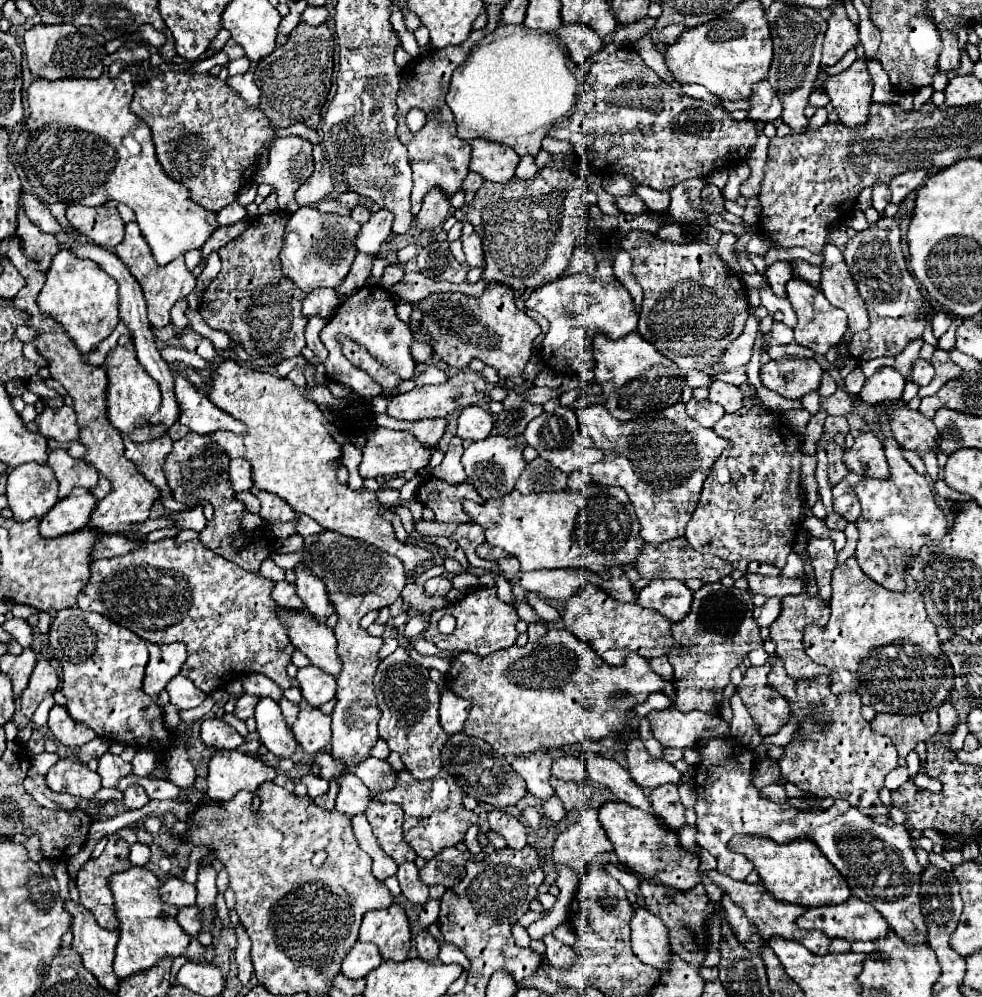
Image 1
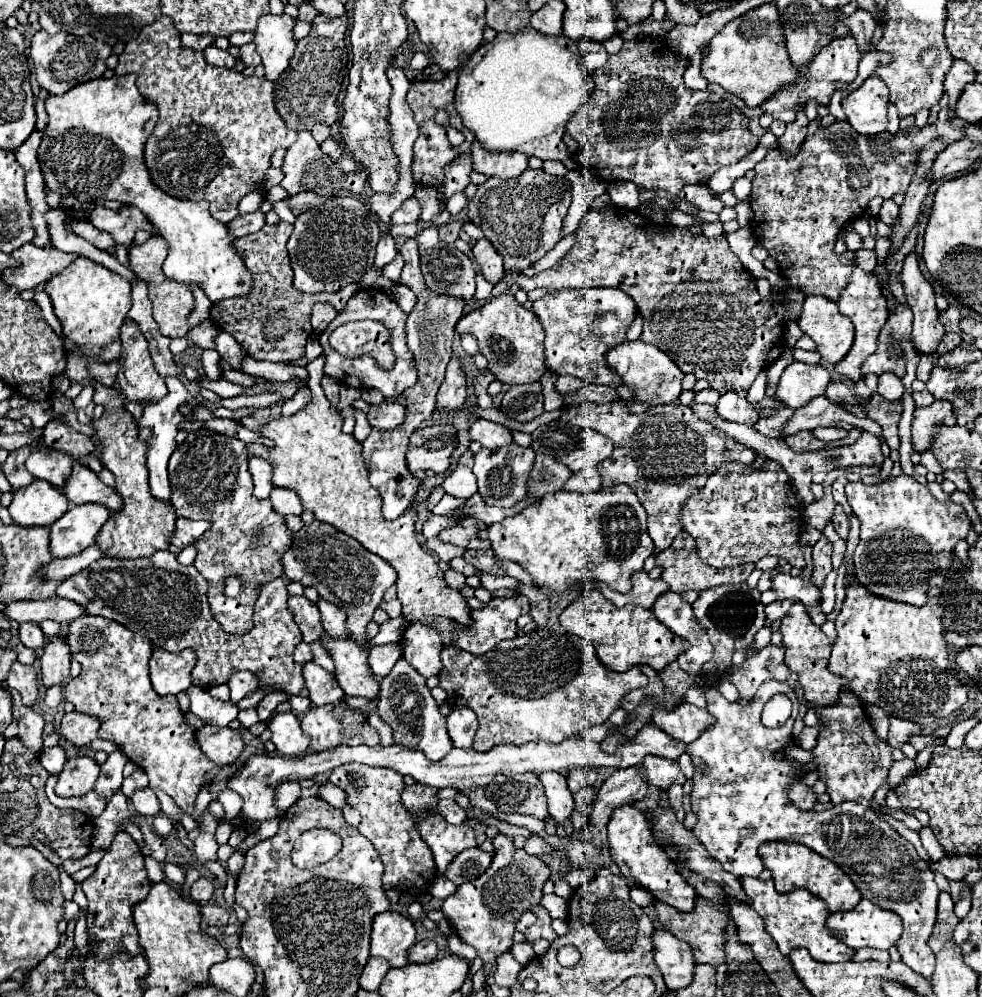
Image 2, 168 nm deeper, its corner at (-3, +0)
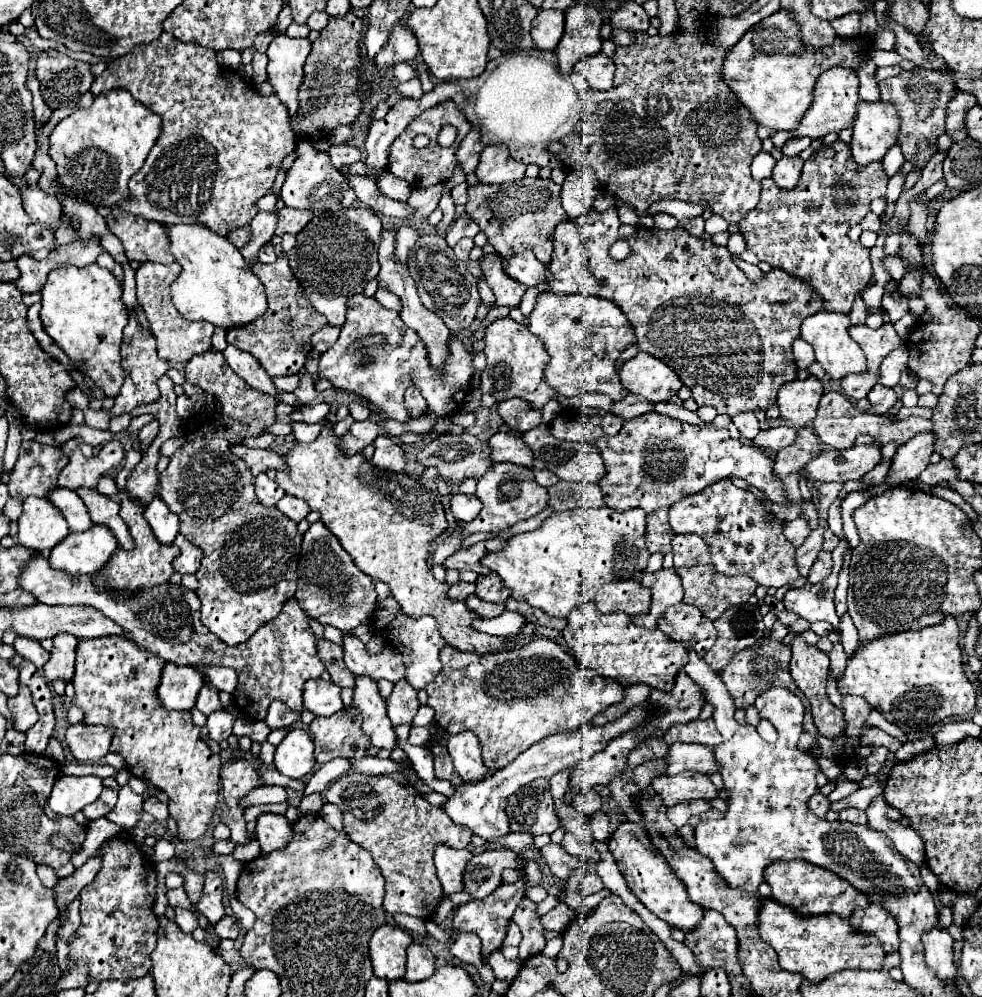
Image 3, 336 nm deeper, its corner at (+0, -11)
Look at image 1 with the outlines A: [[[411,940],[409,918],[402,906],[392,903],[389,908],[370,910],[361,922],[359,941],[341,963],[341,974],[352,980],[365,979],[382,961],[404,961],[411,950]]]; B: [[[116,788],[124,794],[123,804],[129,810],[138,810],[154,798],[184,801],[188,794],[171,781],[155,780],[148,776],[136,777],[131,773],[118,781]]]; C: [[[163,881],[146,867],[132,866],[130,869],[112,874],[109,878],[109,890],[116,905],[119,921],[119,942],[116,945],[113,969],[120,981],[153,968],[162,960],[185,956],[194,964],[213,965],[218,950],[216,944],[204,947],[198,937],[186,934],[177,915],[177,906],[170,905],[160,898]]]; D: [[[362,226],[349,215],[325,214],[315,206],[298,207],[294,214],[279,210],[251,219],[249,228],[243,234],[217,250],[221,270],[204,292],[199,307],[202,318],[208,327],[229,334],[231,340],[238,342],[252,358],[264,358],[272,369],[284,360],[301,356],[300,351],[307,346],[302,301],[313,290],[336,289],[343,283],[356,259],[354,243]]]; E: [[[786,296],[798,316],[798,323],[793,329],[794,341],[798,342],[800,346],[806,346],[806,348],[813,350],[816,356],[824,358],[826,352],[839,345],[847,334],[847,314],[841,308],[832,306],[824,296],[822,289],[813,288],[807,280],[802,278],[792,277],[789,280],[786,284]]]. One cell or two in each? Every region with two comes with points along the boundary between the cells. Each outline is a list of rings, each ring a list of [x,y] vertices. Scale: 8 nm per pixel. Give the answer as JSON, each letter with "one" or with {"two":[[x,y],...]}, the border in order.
{"A":{"two":[[358,941],[372,943],[379,951],[383,960]]},"B":{"two":[[122,791],[129,784],[138,783],[151,798]]},"C":"one","D":{"two":[[291,214],[285,226],[278,257],[282,274],[306,293]]},"E":"one"}

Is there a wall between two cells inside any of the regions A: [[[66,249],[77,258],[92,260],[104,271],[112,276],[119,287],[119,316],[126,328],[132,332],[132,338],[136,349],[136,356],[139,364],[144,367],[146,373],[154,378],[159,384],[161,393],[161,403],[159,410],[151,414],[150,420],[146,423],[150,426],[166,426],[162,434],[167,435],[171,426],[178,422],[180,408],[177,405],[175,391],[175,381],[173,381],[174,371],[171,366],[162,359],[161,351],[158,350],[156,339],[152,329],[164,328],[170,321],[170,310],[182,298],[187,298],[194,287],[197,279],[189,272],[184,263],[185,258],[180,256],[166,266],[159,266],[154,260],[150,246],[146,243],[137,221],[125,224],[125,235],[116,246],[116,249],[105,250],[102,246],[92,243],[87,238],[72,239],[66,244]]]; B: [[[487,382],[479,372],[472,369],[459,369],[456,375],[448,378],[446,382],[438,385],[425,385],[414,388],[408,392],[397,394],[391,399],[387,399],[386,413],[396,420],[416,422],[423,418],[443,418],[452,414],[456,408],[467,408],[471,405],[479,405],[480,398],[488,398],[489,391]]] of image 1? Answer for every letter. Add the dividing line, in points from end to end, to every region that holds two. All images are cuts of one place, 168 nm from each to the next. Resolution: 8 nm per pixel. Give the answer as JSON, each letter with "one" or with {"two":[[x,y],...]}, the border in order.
{"A":{"two":[[113,251],[140,286],[146,306],[146,317],[151,329]]},"B":"one"}

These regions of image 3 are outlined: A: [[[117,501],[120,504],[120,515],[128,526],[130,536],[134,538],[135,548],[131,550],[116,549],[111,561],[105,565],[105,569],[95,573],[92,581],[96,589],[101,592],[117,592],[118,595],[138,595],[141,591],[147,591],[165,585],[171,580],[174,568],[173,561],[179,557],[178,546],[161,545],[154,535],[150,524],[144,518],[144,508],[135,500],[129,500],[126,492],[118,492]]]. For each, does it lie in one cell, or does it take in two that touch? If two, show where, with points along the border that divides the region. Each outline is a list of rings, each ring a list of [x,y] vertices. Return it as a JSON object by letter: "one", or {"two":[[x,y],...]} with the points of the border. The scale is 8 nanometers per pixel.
{"A":"one"}

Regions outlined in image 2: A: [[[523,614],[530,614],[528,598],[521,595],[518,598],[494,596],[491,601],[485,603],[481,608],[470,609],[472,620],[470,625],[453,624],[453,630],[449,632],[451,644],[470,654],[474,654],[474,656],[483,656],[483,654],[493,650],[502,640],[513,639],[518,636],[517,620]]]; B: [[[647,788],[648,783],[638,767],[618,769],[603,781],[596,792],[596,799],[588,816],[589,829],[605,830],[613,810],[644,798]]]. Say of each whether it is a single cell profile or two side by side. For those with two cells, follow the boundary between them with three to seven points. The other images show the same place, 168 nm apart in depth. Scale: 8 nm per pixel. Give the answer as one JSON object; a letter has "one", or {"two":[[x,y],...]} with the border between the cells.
{"A":"one","B":"one"}

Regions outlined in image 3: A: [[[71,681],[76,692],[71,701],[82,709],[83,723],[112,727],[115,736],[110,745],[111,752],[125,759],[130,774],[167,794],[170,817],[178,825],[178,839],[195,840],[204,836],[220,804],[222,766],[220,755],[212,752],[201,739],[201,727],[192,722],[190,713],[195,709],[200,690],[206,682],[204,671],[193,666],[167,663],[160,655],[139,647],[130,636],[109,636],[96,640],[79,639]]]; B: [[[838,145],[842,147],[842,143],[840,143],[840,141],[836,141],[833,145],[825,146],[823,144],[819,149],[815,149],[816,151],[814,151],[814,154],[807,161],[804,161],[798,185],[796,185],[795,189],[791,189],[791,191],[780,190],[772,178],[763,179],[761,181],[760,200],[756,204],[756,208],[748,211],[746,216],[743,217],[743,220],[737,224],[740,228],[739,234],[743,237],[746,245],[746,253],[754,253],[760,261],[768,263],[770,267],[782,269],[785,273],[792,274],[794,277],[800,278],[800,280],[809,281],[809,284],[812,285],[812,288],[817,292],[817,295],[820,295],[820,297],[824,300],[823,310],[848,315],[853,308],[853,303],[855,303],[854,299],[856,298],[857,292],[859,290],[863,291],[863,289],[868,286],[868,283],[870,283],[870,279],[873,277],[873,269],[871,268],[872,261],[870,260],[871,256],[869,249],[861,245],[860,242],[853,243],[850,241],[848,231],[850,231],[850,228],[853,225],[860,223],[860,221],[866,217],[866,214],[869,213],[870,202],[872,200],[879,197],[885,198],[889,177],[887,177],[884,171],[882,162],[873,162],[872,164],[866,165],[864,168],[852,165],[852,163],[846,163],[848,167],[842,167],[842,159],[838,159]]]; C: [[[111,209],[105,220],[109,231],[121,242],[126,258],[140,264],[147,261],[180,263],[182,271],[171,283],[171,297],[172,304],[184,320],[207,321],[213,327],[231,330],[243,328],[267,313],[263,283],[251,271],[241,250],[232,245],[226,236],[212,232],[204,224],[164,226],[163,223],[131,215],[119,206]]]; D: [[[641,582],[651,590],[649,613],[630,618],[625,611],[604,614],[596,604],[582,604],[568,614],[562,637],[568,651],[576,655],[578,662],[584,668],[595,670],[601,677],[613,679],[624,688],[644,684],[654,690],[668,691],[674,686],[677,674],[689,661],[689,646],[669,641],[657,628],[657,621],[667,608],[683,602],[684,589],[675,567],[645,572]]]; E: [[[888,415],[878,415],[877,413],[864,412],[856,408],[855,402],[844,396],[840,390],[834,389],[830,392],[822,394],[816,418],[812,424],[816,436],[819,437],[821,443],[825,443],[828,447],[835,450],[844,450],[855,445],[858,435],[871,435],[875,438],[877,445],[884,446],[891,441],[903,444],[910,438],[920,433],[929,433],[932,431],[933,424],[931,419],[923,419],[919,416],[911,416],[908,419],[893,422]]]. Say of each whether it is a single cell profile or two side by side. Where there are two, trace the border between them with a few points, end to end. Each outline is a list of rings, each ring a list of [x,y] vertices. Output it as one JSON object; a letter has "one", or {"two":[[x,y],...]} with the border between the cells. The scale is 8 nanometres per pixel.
{"A":{"two":[[167,663],[163,667],[156,688],[158,700],[166,708],[187,710],[189,712]]},"B":"one","C":{"two":[[166,226],[170,242],[169,251],[175,261]]},"D":{"two":[[630,618],[640,626],[656,628]]},"E":"one"}

